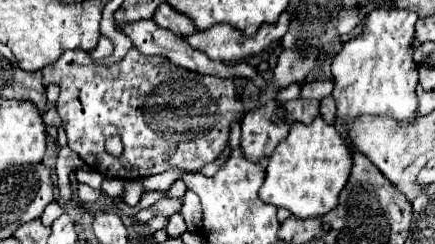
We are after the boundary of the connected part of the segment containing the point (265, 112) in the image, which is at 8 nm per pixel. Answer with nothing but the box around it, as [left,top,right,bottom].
[241,99,319,161]

